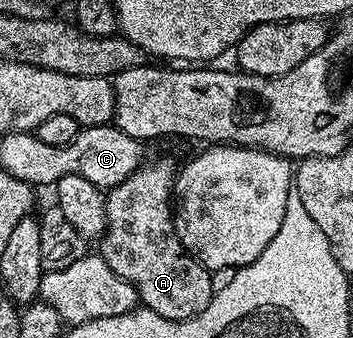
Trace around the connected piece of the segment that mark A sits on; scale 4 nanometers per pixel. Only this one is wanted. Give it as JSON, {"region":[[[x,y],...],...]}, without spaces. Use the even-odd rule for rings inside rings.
{"region":[[[166,158],[143,161],[120,184],[106,194],[106,231],[100,245],[100,257],[138,293],[139,303],[168,320],[183,322],[210,303],[214,294],[210,271],[201,266],[180,244],[174,231],[172,195],[176,166]]]}

